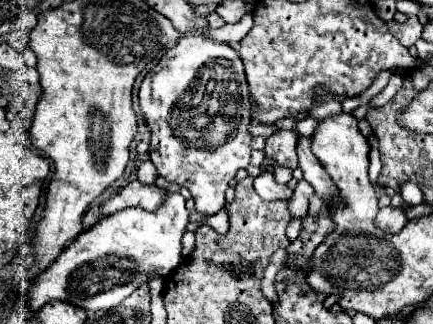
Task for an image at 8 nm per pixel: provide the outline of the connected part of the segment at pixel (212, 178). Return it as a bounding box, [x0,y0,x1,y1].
[139,33,253,217]

